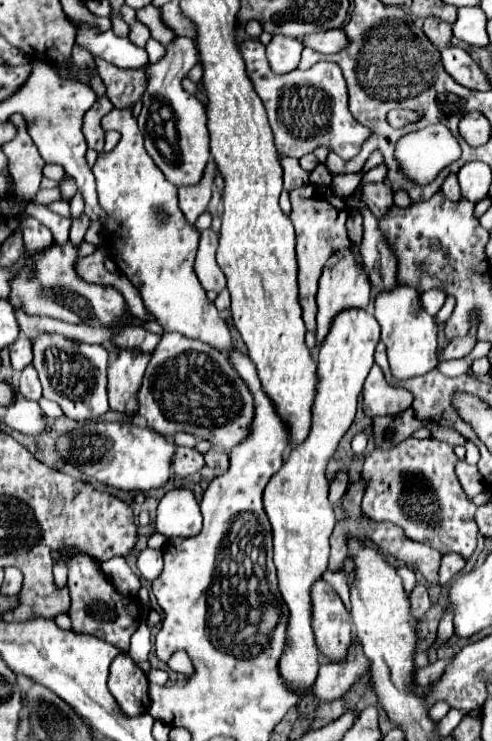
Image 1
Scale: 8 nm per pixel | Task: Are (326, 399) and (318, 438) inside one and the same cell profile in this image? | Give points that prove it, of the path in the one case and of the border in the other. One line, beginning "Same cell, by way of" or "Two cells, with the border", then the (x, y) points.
Same cell, by way of (327, 432)

